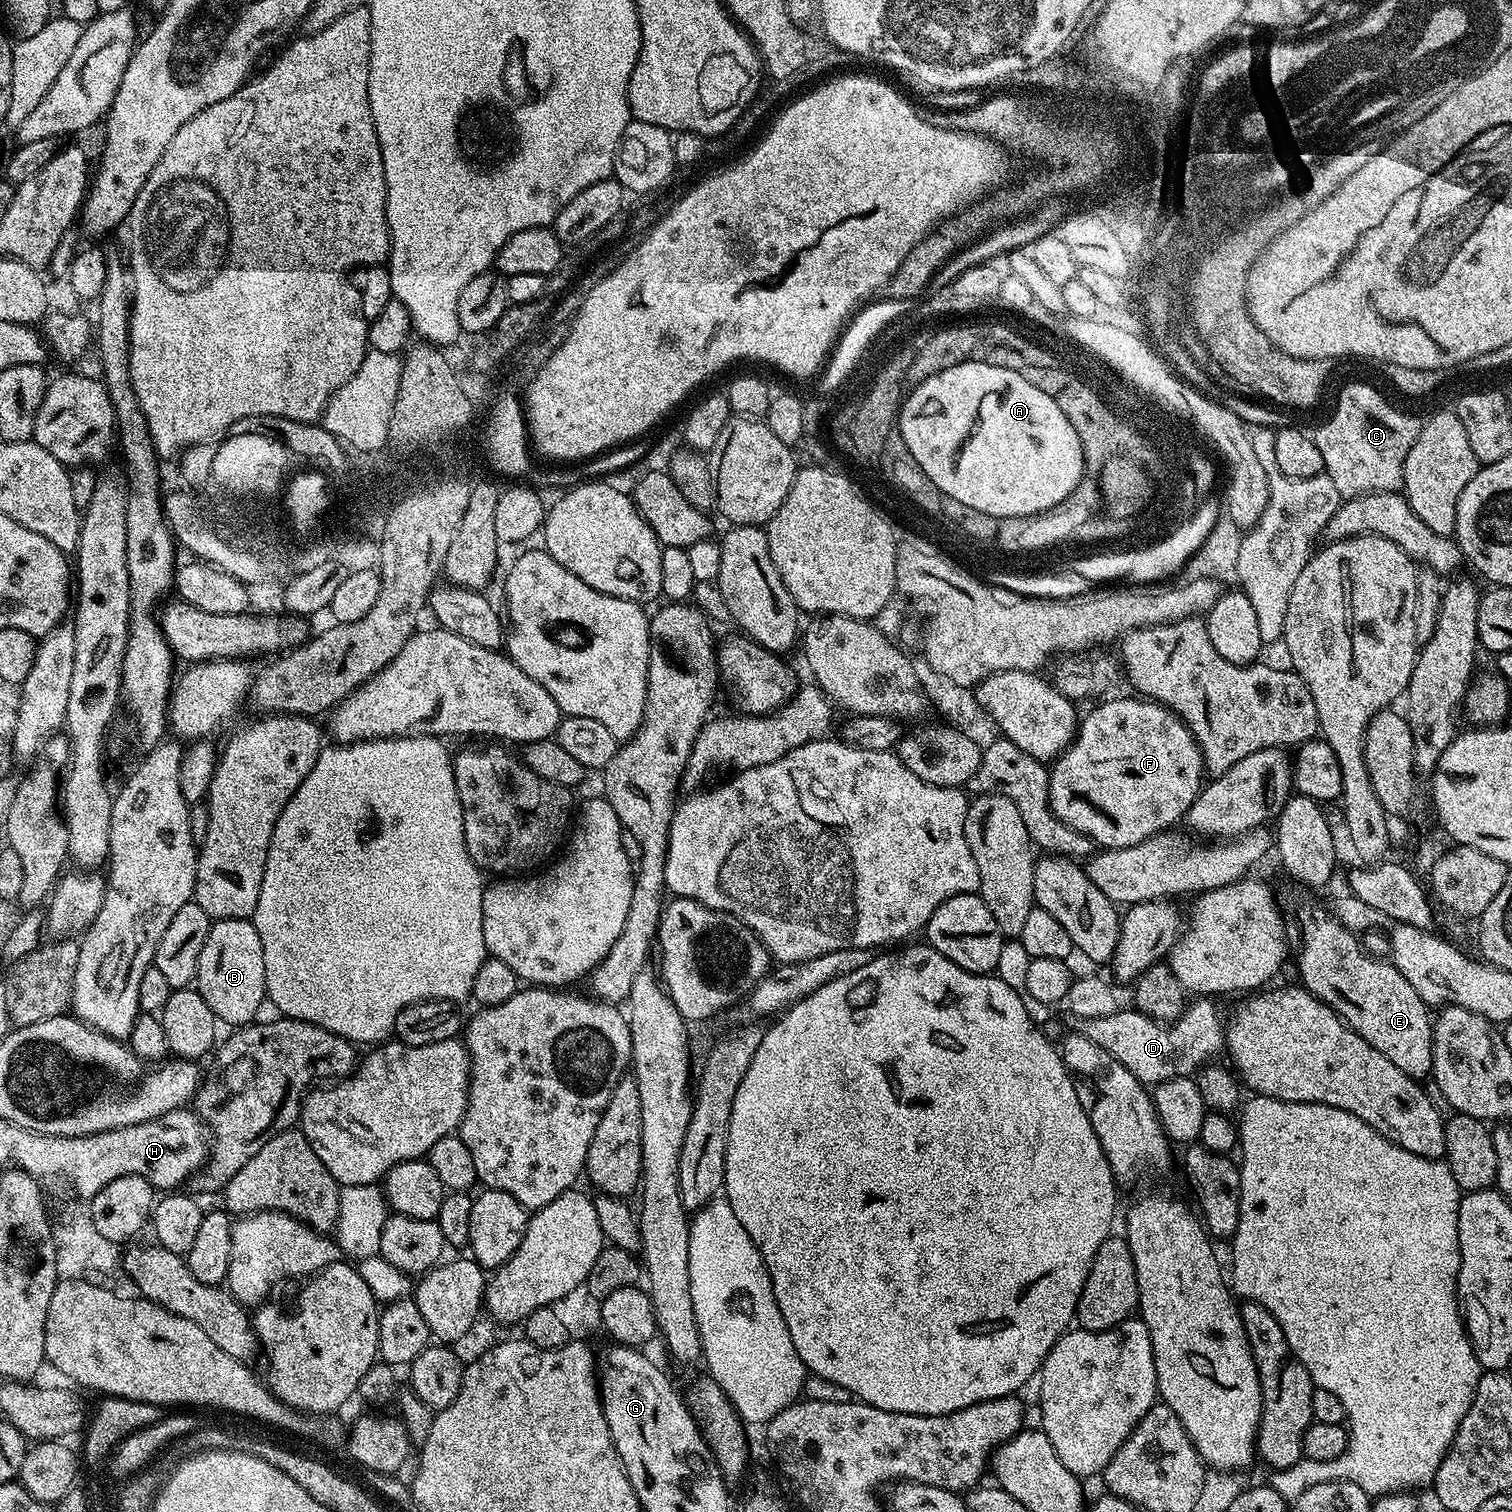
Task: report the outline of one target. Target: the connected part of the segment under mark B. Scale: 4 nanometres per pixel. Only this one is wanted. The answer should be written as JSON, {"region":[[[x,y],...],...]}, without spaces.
{"region":[[[251,919],[247,920],[217,920],[212,925],[212,929],[206,934],[206,942],[202,946],[202,954],[198,954],[198,970],[194,981],[196,991],[206,998],[206,1006],[214,1010],[217,1021],[221,1025],[232,1024],[231,1026],[247,1026],[257,1019],[260,1007],[266,1004],[266,962],[262,962],[262,938],[258,938],[258,930],[252,925]]]}

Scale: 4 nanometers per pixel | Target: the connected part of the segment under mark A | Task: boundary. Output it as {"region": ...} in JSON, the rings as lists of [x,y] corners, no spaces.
{"region":[[[962,362],[958,366],[950,366],[930,378],[926,378],[921,384],[915,385],[903,397],[903,401],[898,411],[898,431],[904,439],[904,445],[910,454],[914,456],[914,461],[918,462],[930,482],[937,487],[937,490],[947,499],[957,500],[963,506],[973,507],[974,510],[983,512],[993,517],[1003,518],[1005,516],[1033,516],[1039,512],[1050,510],[1058,506],[1070,495],[1078,485],[1085,479],[1086,467],[1082,442],[1074,426],[1071,425],[1066,414],[1058,408],[1056,397],[1051,396],[1043,390],[1032,385],[1023,372],[1006,370],[1002,366],[990,366],[986,362]]]}

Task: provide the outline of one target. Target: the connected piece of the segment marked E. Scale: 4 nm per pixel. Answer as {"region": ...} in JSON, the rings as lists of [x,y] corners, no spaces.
{"region":[[[1304,908],[1300,912],[1300,953],[1296,956],[1296,968],[1300,971],[1299,983],[1310,994],[1314,994],[1326,1006],[1339,1014],[1340,1019],[1353,1028],[1359,1036],[1366,1038],[1378,1054],[1386,1054],[1402,1074],[1420,1082],[1432,1075],[1432,1021],[1429,1005],[1418,998],[1418,990],[1402,978],[1400,971],[1387,959],[1376,959],[1367,955],[1357,933],[1351,932],[1337,920],[1331,911],[1324,908]]]}

